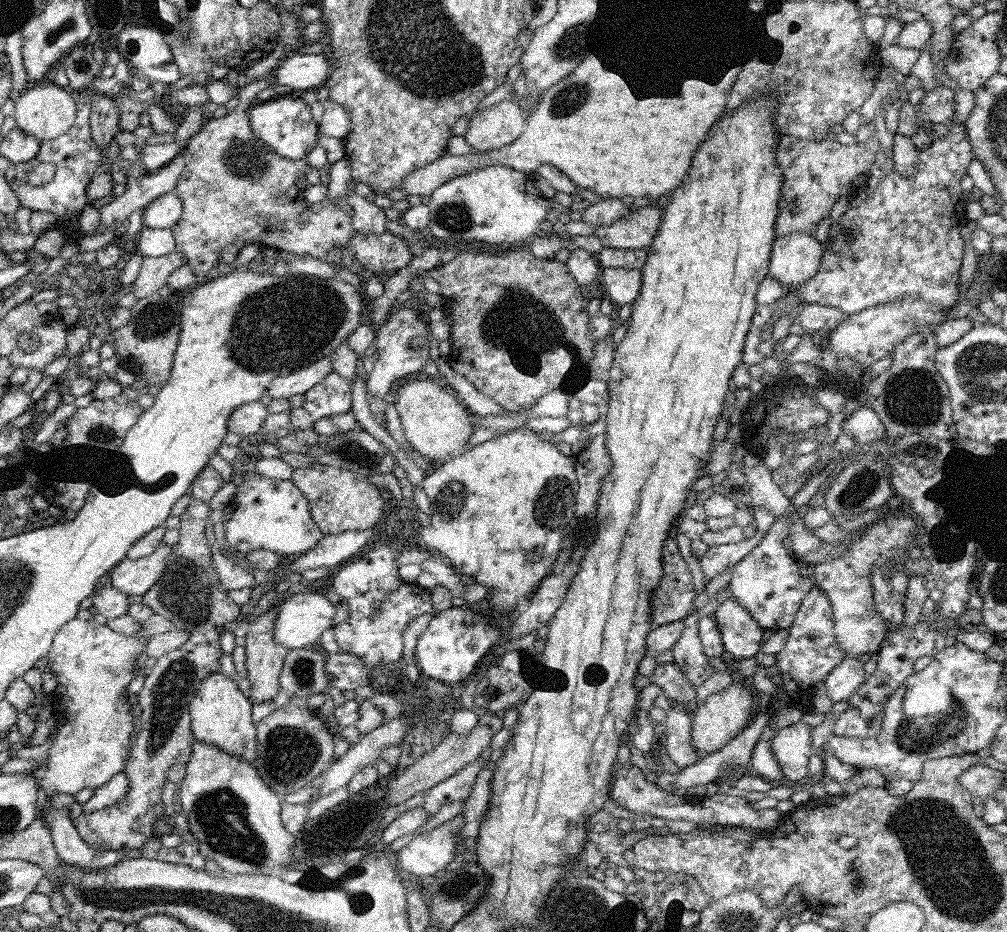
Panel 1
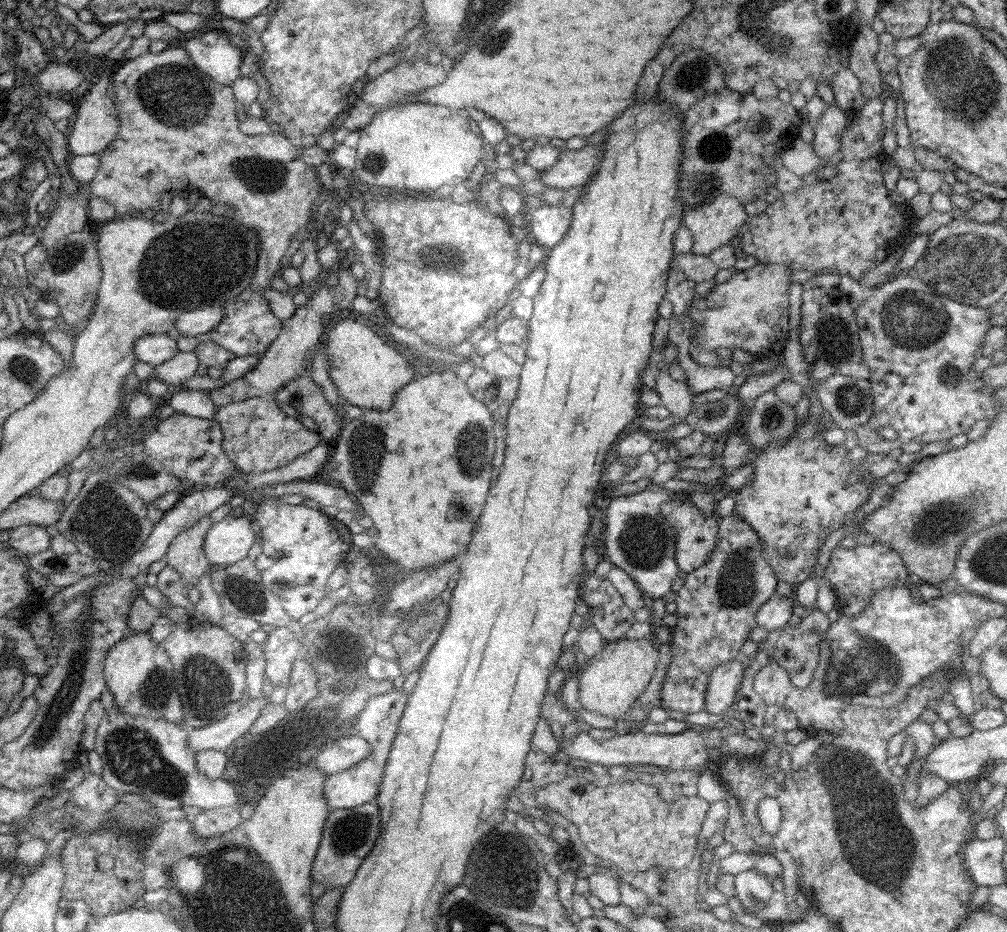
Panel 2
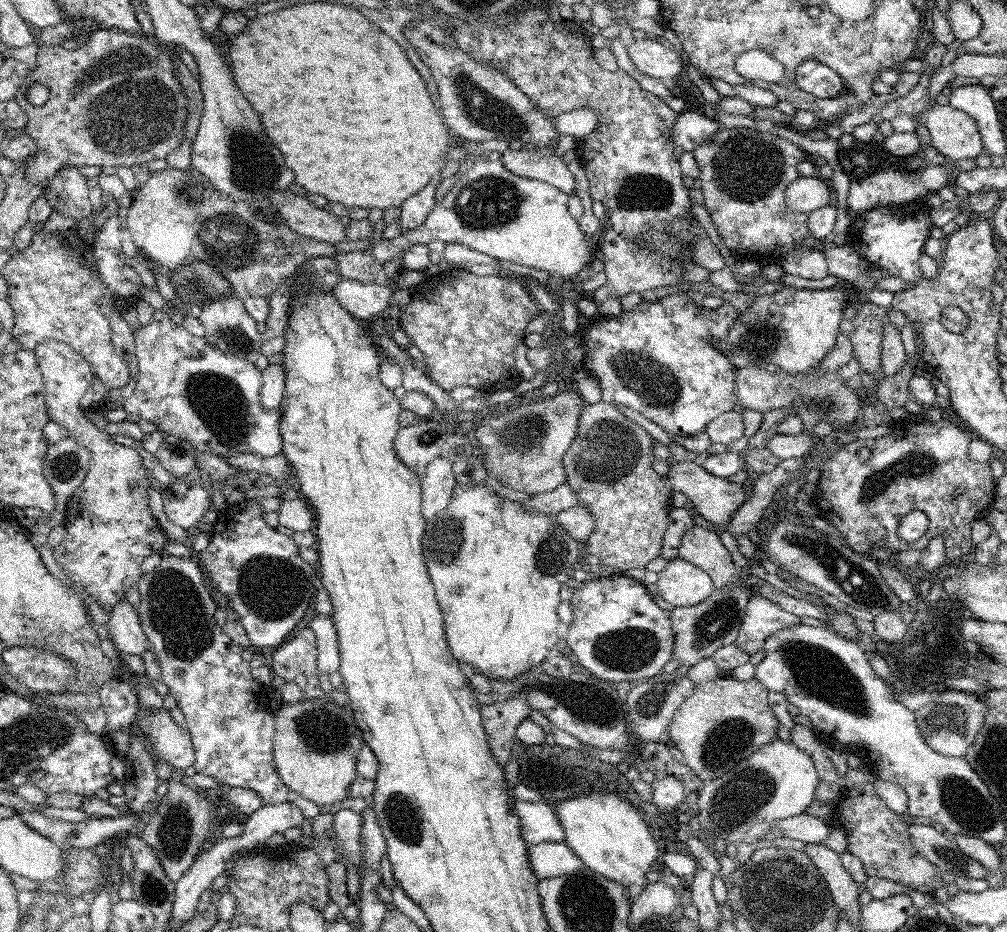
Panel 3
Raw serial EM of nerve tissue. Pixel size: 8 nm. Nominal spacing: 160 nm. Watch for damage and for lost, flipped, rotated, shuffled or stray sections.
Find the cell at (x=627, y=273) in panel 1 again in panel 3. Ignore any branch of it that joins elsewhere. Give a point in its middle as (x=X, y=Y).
(x=362, y=301)

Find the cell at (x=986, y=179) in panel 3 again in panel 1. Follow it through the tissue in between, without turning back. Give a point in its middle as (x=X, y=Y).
(x=18, y=147)

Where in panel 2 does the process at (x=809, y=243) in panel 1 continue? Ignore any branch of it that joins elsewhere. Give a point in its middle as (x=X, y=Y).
(x=715, y=224)

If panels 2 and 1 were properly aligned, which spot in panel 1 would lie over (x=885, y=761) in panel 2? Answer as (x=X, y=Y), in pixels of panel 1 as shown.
(x=972, y=816)

